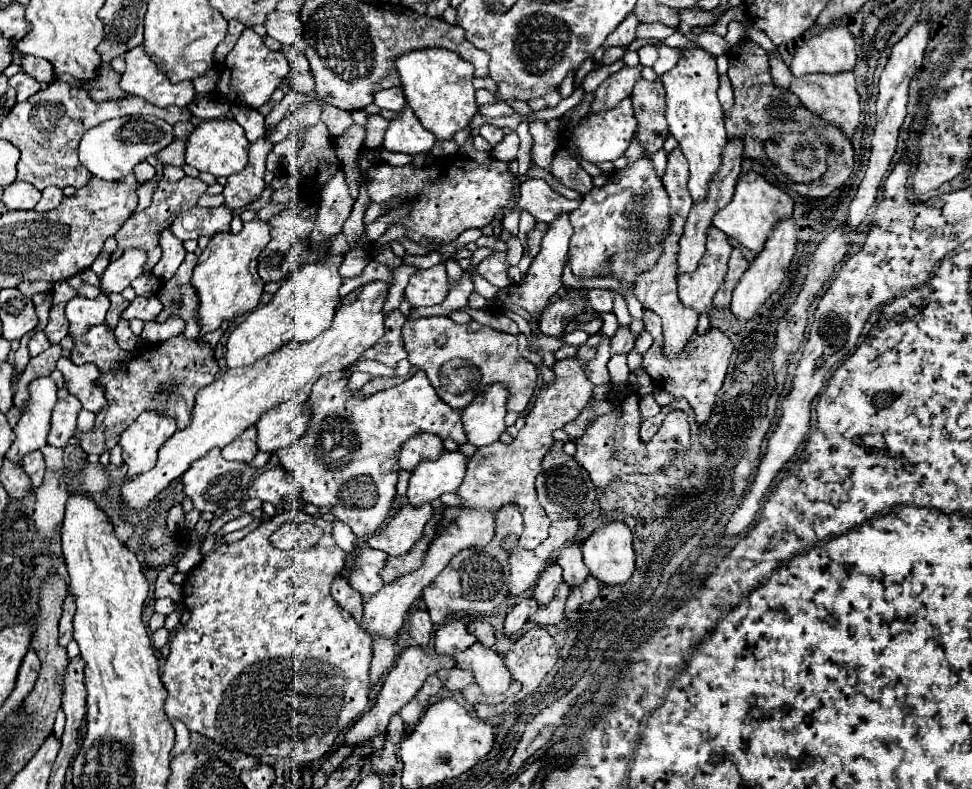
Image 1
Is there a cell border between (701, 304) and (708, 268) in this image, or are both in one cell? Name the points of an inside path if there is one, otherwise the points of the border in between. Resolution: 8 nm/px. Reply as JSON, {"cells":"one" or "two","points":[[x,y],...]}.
{"cells":"one","points":[[703,286]]}

